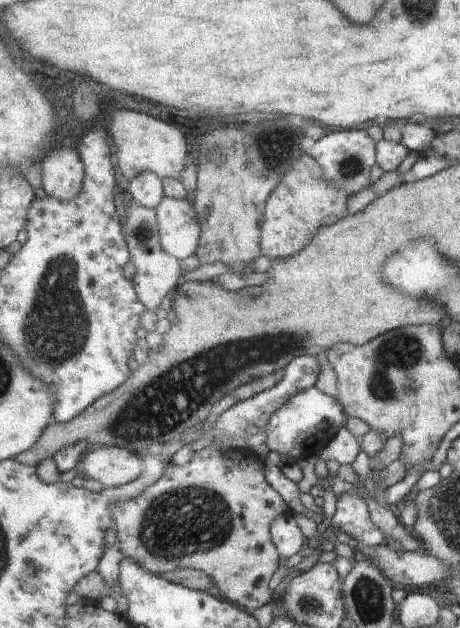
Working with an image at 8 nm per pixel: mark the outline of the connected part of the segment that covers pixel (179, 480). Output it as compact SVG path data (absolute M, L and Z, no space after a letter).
M210 446L195 452L185 466L168 467L162 479L140 497L113 506L113 518L119 531L115 546L153 574L184 568L200 570L215 581L214 592L219 596L246 611L253 611L272 599L271 581L281 562L281 553L270 533L271 523L279 515L292 513L281 492L267 479L263 459L222 457L220 450Z

